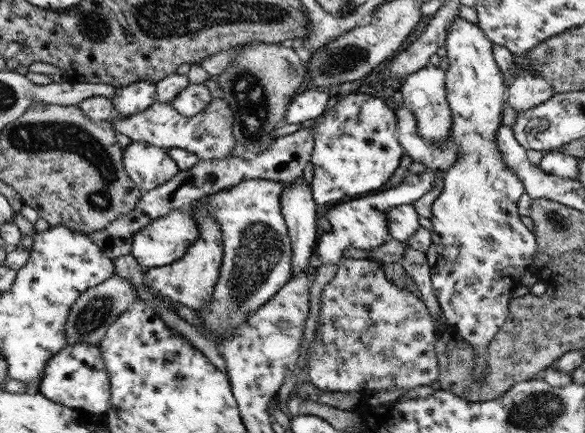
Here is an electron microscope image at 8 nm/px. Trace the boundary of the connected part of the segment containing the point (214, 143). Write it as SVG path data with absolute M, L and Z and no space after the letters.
M212 99L206 110L200 110L196 116L186 118L178 114L166 102L154 102L146 110L138 114L130 114L126 118L118 118L112 113L110 127L118 134L124 134L131 141L146 143L161 149L179 148L197 155L197 160L218 160L232 152L234 137L232 136L231 112L223 99Z

